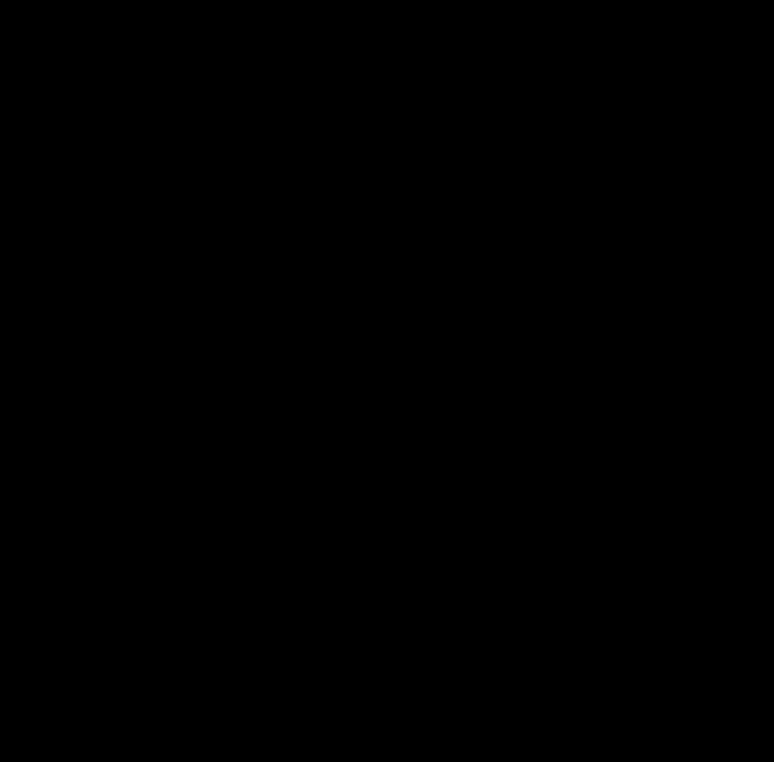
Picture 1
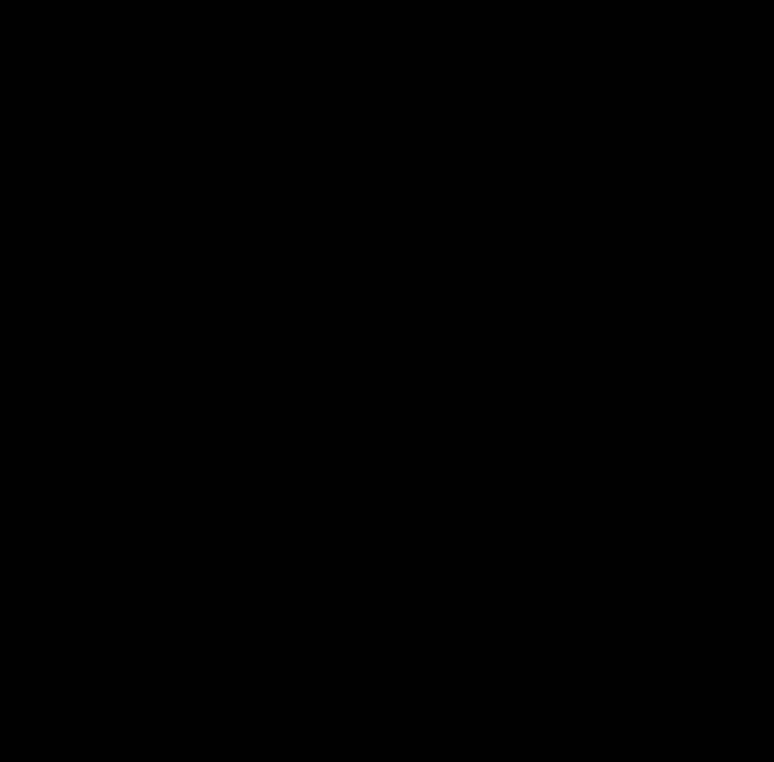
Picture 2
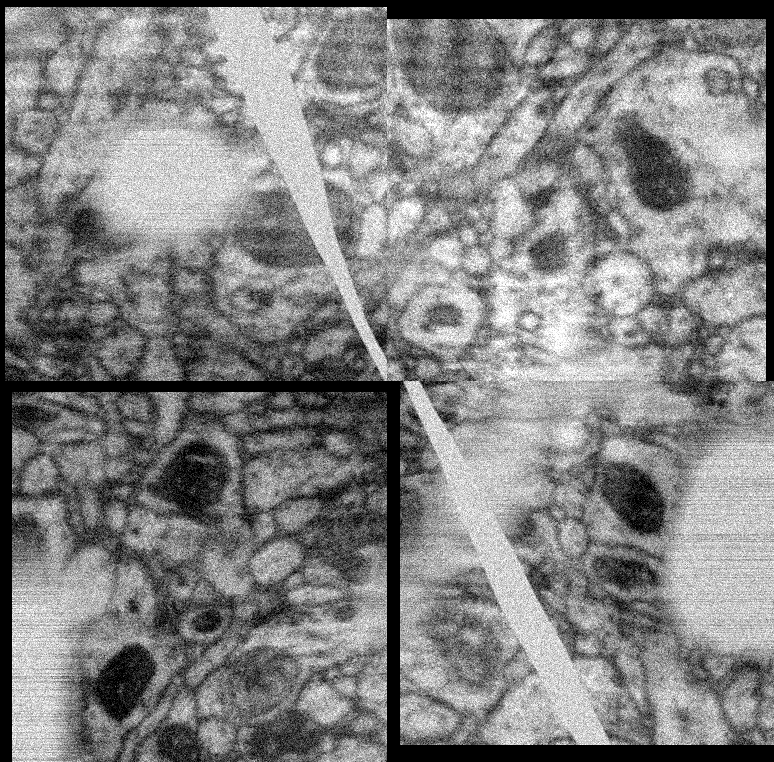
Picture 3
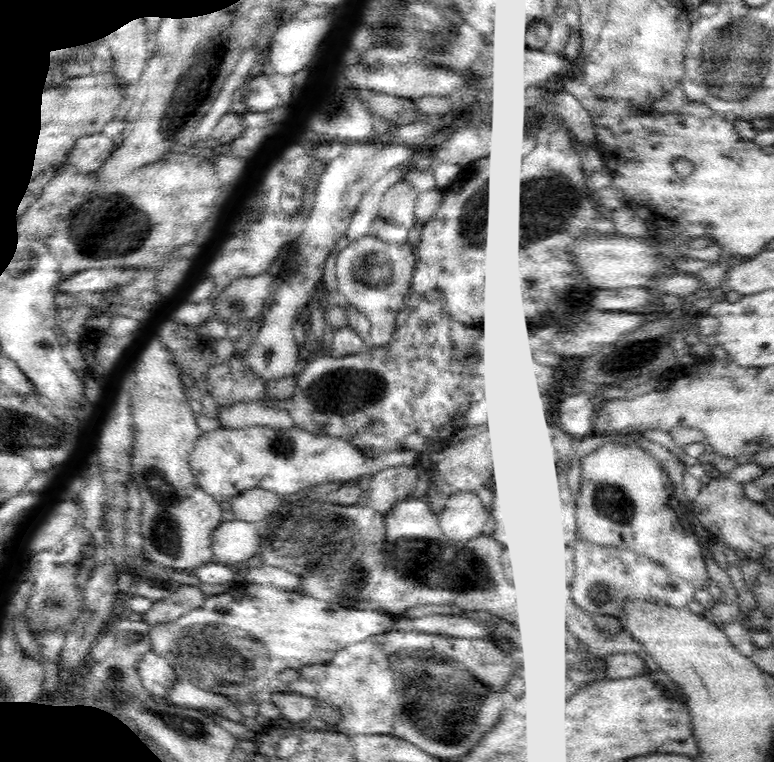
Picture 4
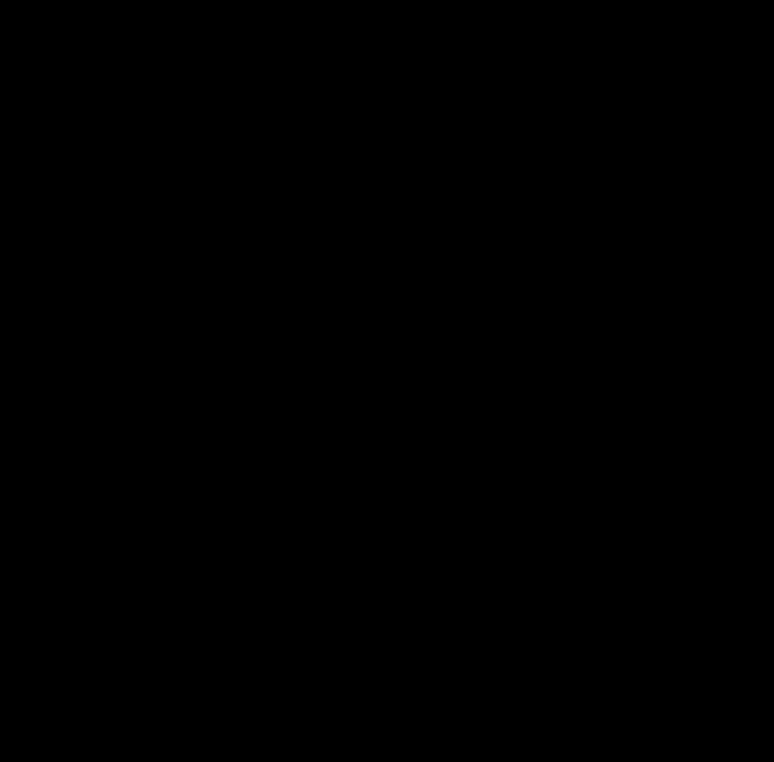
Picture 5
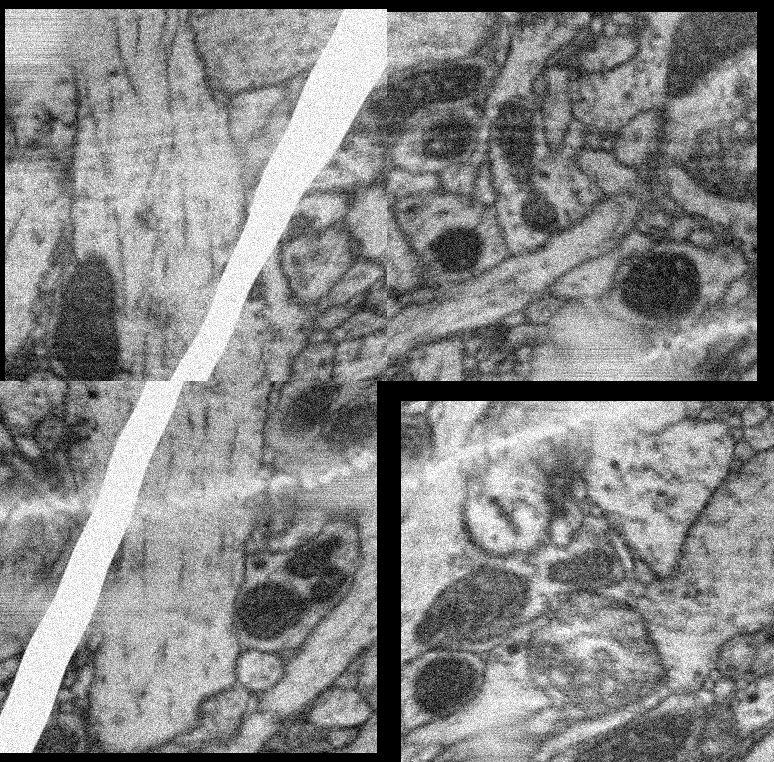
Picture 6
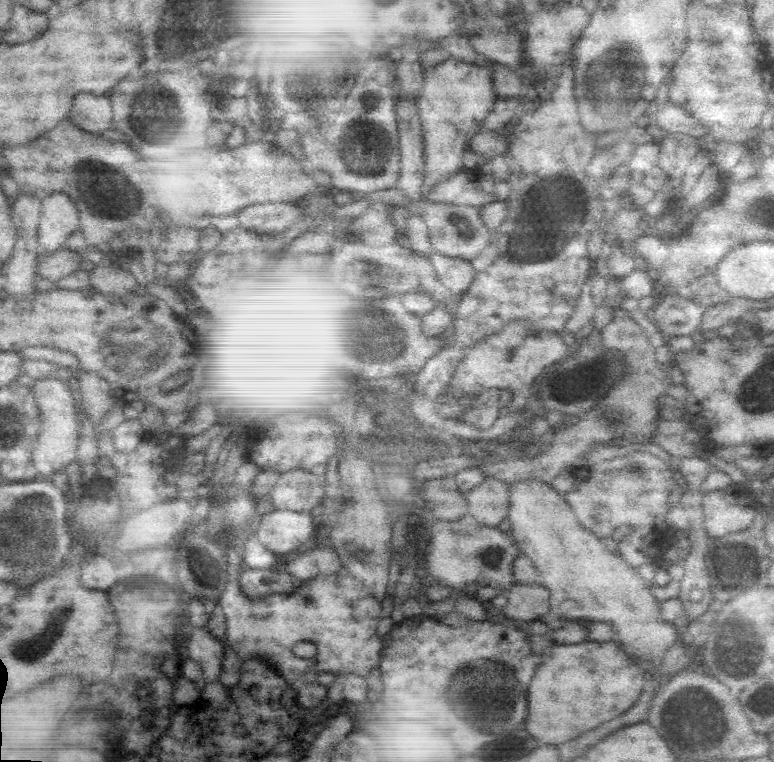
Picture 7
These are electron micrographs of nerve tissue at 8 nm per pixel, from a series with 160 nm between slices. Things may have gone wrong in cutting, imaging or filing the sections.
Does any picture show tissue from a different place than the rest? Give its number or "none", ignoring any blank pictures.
6

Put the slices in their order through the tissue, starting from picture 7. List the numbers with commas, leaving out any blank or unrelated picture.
7, 4, 3

